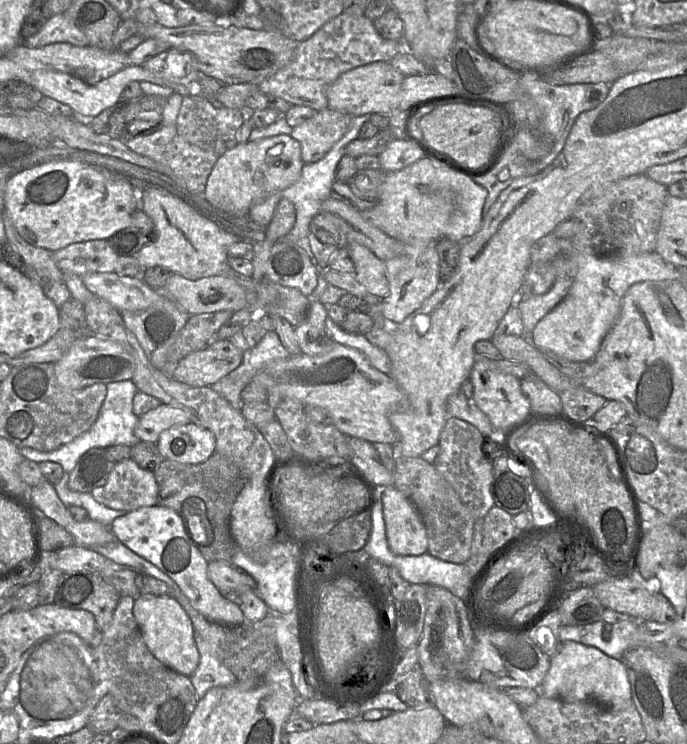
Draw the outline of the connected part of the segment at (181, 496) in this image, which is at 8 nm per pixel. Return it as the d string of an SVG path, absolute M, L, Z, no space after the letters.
M215 452L199 464L164 459L153 473L159 487L157 505L171 508L181 516L188 535L208 562L222 560L231 563L236 552L236 544L230 533L231 510L245 484L239 467Z

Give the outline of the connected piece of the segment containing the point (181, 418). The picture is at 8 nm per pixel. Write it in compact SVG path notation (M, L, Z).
M160 404L155 409L138 417L134 434L140 441L156 444L162 431L173 425L182 425L190 422L194 422L192 414L184 408Z

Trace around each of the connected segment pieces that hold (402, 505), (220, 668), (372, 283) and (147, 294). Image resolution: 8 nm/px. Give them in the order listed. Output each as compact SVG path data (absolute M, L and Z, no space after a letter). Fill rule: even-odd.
M389 486L381 493L388 546L398 556L428 552L426 527L415 505L403 492Z
M194 631L194 639L199 652L199 664L190 676L197 699L201 699L207 691L216 686L232 686L236 683L236 676L222 664L212 649L198 631Z
M348 243L346 248L355 266L355 278L368 292L384 298L389 293L385 261L379 259L370 249L358 243Z
M111 272L88 274L81 280L92 294L108 301L119 312L145 310L153 305L163 305L166 299L166 295L150 288L141 277L119 276Z

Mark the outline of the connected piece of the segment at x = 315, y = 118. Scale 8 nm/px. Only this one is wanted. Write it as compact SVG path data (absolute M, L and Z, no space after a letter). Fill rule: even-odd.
M333 109L315 111L312 117L294 127L290 134L301 146L305 164L323 158L349 129L352 116Z

